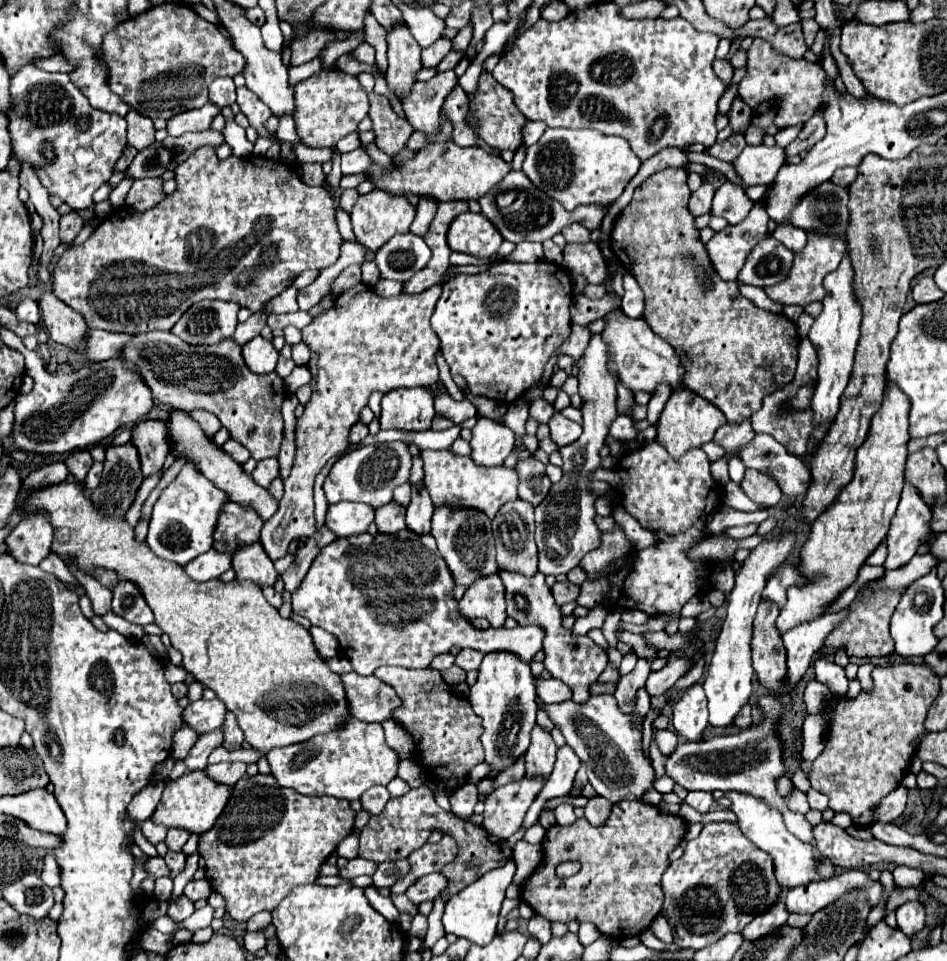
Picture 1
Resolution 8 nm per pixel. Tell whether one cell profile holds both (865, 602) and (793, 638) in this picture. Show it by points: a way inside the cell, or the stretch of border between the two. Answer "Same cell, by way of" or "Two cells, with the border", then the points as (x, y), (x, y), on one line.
Two cells, with the border (819, 654), (827, 634), (836, 625), (839, 625), (843, 618), (846, 618), (847, 608)

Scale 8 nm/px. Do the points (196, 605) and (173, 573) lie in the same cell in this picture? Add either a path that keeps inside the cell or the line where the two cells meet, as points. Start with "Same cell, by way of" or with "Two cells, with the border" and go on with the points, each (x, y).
Same cell, by way of (195, 607)

